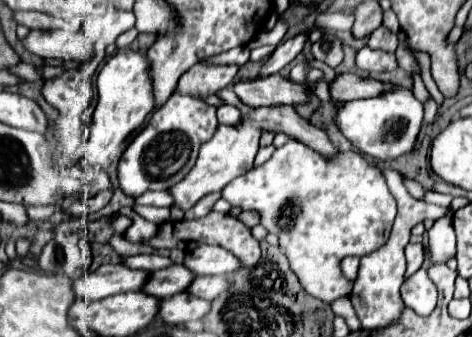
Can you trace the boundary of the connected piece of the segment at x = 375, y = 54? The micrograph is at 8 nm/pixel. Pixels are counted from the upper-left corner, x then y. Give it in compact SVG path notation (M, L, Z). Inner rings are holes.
M365 46L357 52L355 66L367 74L375 74L375 72L387 72L397 68L397 60L395 60L395 54L371 50L369 46Z

